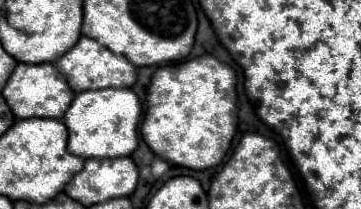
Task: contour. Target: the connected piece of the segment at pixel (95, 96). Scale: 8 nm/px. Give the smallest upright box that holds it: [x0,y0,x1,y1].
[63,88,141,158]

